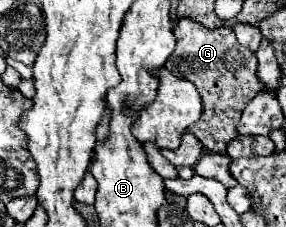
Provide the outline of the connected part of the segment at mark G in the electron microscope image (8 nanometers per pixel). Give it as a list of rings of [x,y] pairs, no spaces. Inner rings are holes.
[[[180,19],[174,29],[176,49],[166,61],[166,69],[176,77],[188,79],[194,83],[202,97],[202,117],[188,131],[208,149],[208,153],[226,153],[228,141],[238,137],[236,123],[244,107],[262,91],[262,83],[256,77],[258,59],[256,55],[238,43],[232,29],[208,29],[192,19]]]

